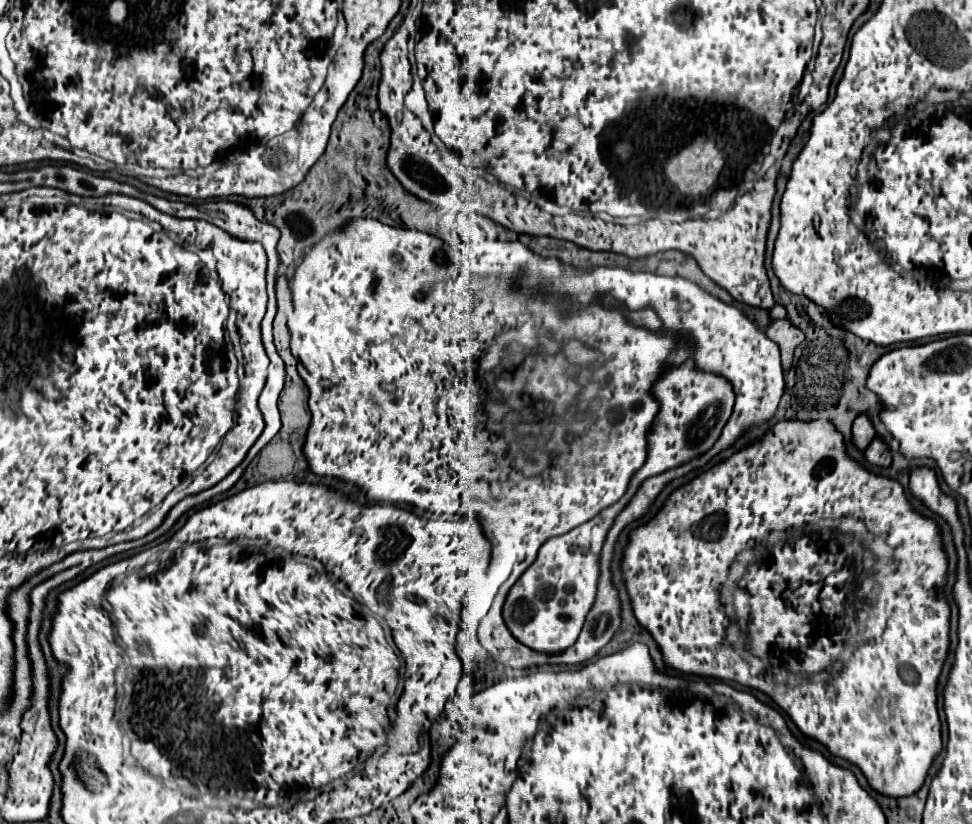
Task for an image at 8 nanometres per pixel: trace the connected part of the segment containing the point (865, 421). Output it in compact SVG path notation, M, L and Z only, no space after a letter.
M860 415L852 425L852 443L858 451L864 451L866 445L874 439L874 427L866 415Z

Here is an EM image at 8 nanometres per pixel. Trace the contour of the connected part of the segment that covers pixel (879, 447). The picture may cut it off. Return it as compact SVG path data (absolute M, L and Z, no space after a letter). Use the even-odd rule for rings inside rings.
M874 439L864 451L864 455L866 455L866 461L876 467L890 467L892 463L892 453L880 439Z

